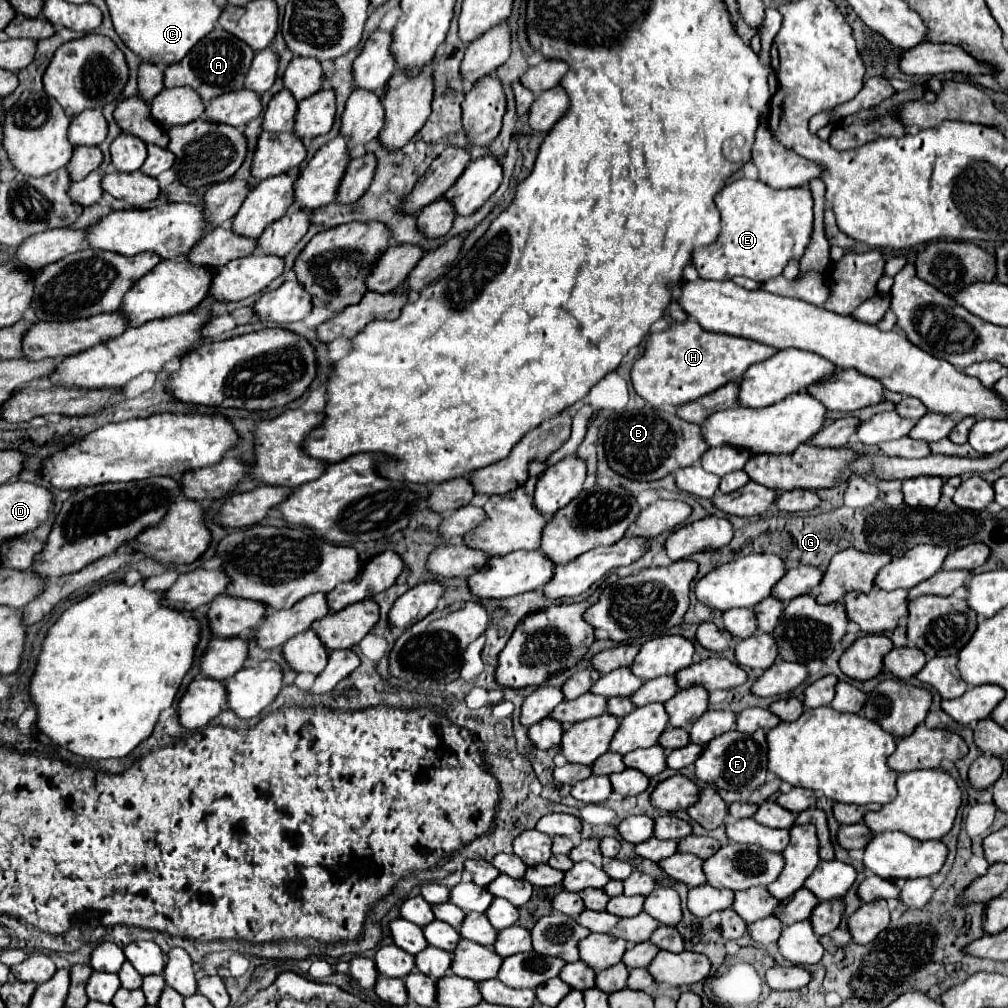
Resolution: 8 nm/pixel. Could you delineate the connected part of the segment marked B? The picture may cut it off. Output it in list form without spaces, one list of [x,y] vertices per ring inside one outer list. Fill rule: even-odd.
[[[627,410],[607,424],[605,434],[605,450],[609,466],[621,476],[635,480],[659,480],[667,474],[697,464],[703,452],[707,450],[707,442],[703,442],[703,434],[699,434],[699,424],[685,422],[671,410]]]

